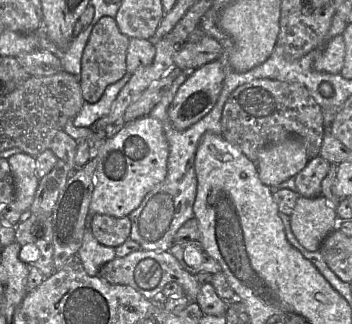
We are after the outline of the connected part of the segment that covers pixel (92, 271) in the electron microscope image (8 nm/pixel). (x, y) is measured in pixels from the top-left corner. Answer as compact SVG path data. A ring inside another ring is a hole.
M88 222L77 254L89 276L98 276L101 267L116 257L115 248L101 245L94 237L91 222Z

